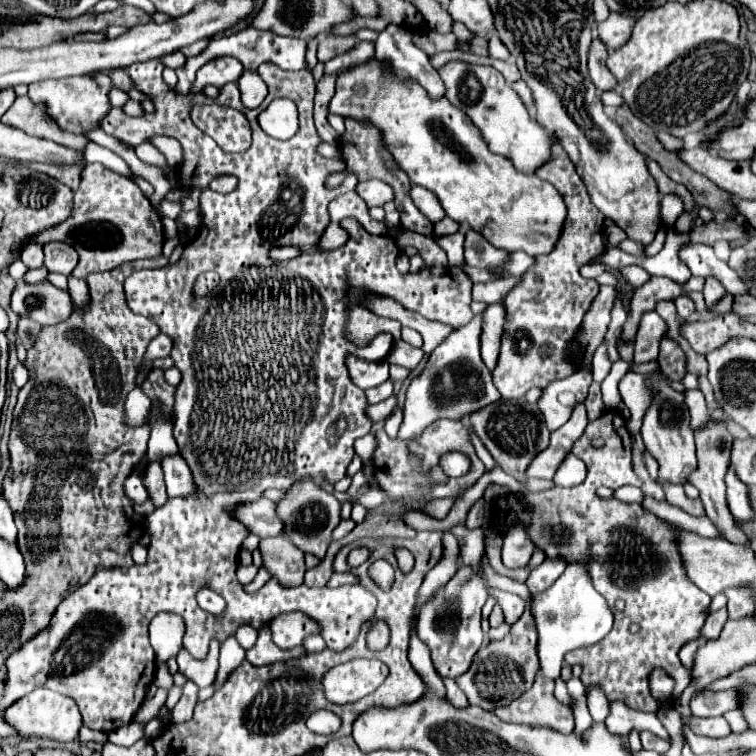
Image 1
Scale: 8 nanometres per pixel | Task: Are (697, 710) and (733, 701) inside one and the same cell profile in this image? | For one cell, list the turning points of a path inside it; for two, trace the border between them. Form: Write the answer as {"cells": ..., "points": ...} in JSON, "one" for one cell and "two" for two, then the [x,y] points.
{"cells":"one","points":[[715,710]]}

